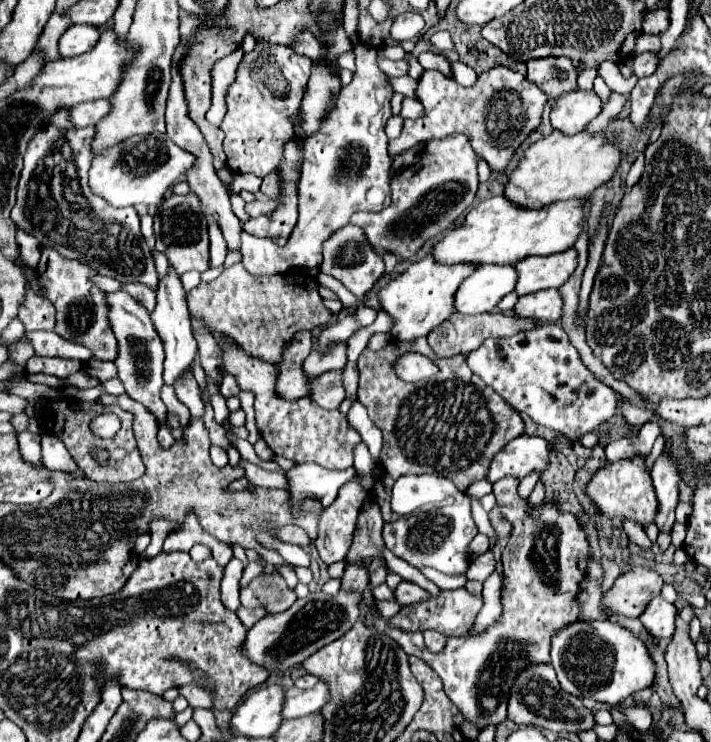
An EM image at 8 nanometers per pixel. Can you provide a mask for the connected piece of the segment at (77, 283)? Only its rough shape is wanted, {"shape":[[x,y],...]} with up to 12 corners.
{"shape":[[42,250],[38,282],[56,308],[54,332],[114,360],[94,270]]}

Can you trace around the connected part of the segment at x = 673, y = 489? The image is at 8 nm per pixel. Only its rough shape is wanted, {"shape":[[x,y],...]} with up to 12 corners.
{"shape":[[662,454],[650,478],[660,532],[674,526],[680,482],[674,456]]}

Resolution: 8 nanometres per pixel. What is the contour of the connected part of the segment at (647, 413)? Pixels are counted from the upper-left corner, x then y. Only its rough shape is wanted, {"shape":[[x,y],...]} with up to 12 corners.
{"shape":[[622,400],[620,412],[630,424],[646,424],[654,416],[640,408]]}

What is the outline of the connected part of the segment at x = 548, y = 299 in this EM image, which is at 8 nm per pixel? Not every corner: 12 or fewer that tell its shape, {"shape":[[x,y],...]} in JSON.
{"shape":[[556,288],[520,296],[514,314],[554,324],[562,316]]}

